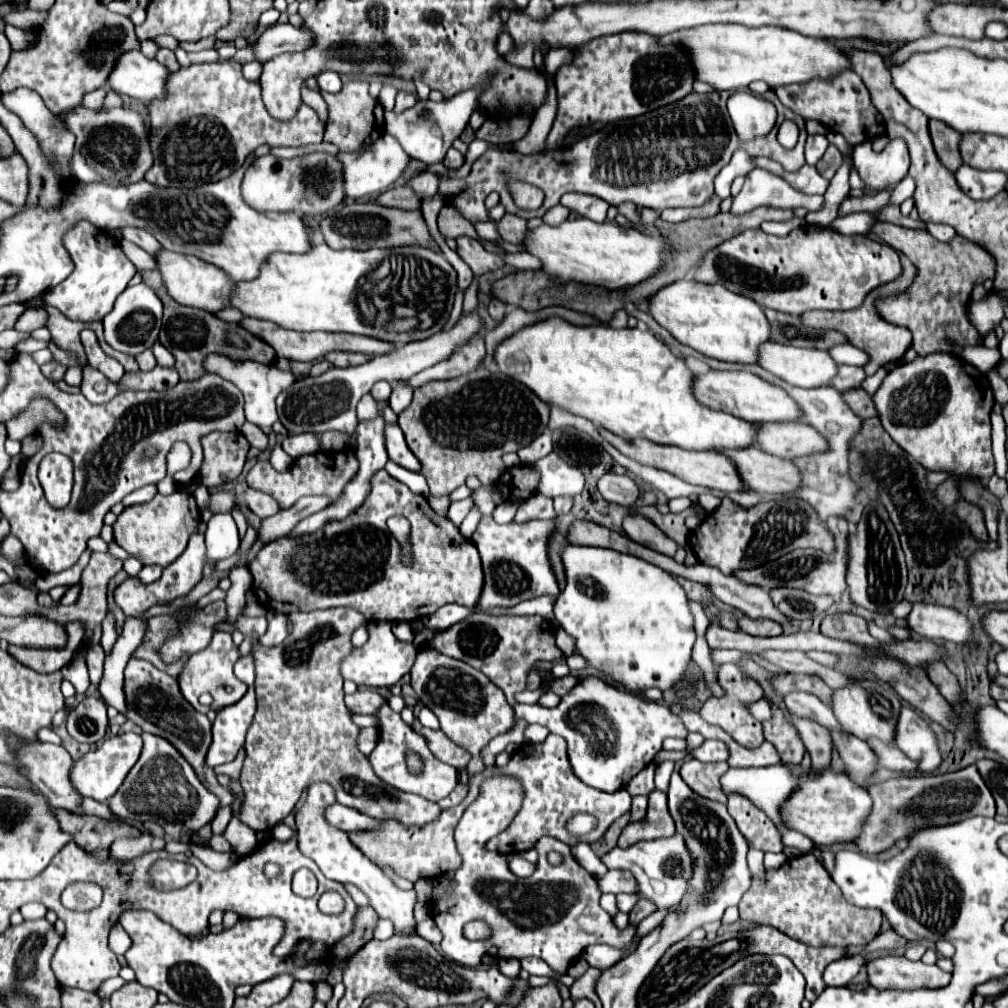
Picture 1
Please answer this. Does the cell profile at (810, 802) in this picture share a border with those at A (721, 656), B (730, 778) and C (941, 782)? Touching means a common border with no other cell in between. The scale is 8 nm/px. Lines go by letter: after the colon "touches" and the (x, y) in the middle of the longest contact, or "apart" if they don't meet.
A: apart
B: touches (787, 800)
C: touches (868, 816)

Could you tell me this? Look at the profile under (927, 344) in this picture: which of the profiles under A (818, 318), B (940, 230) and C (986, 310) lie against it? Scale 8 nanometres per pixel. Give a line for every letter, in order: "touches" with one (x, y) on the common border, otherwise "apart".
A: touches (894, 295)
B: touches (938, 239)
C: touches (970, 322)

